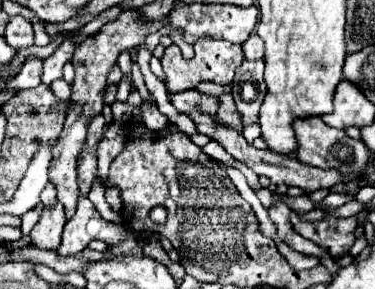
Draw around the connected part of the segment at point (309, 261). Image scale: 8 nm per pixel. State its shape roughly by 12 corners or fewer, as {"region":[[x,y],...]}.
{"region":[[277,238],[279,252],[294,270],[311,269],[320,262],[315,256],[301,254]]}

